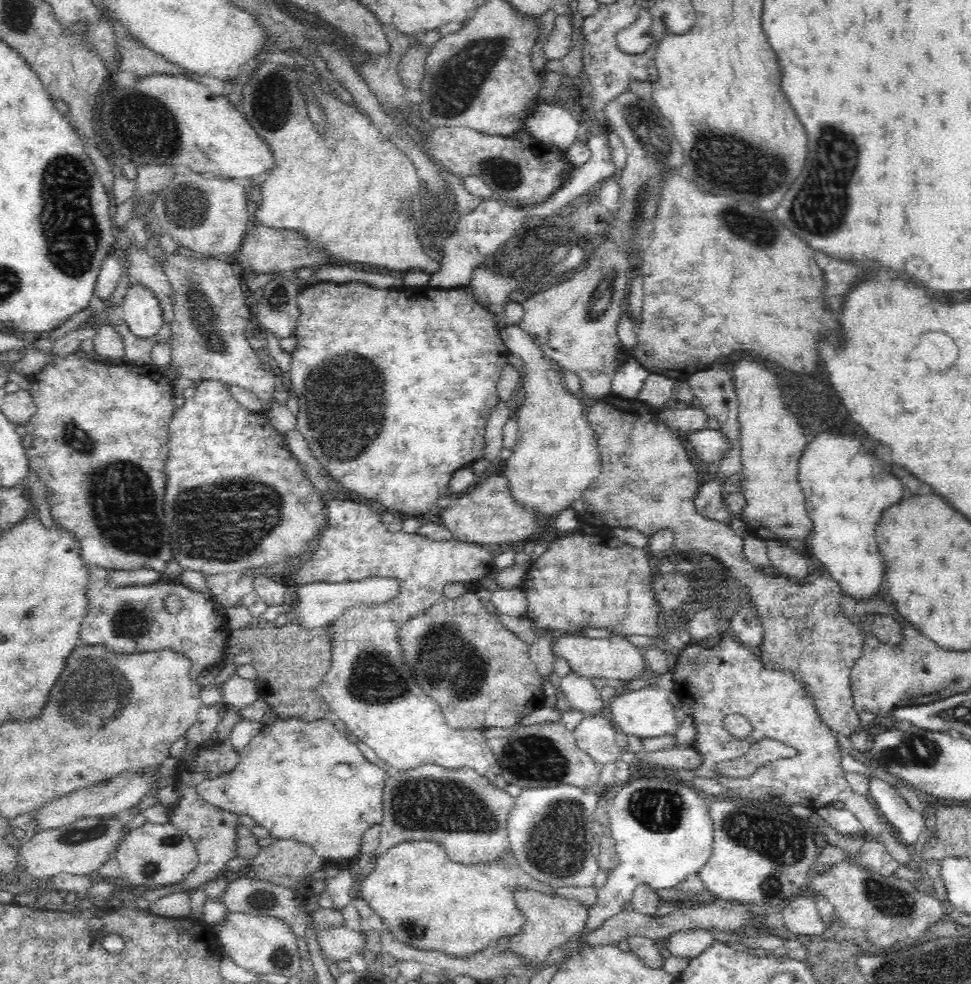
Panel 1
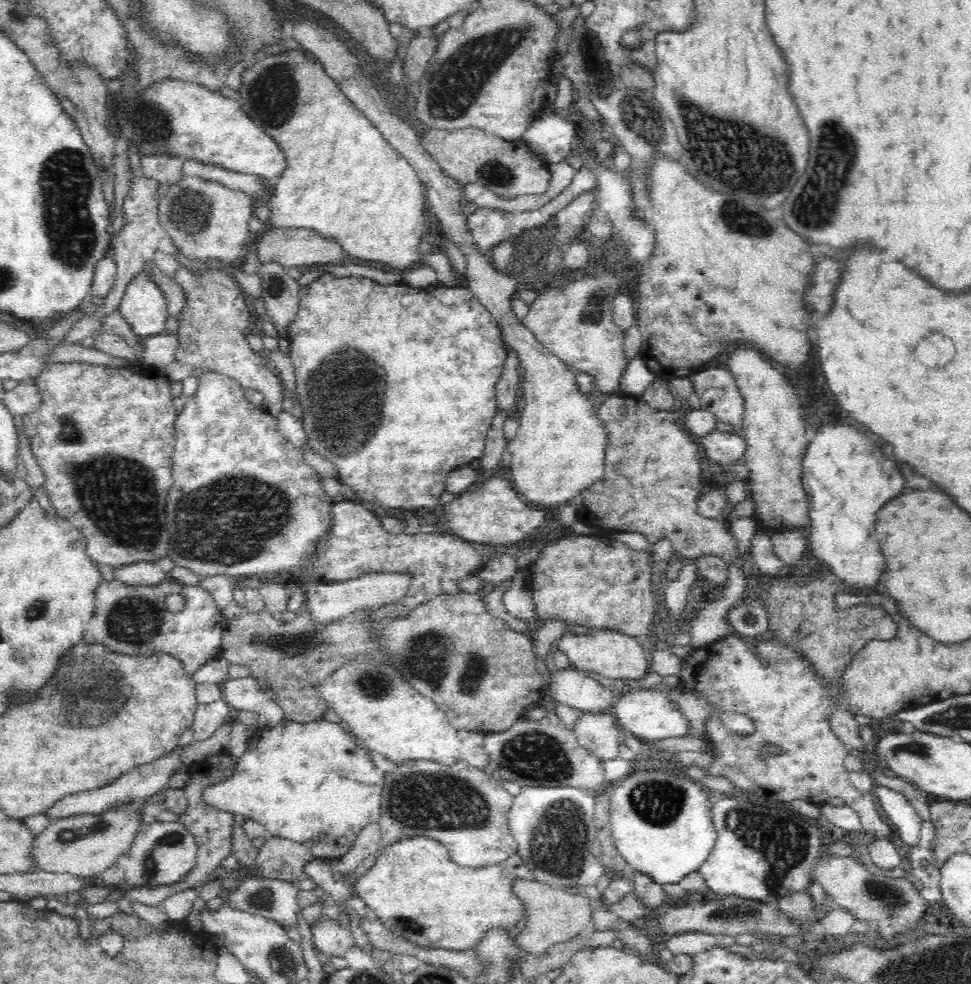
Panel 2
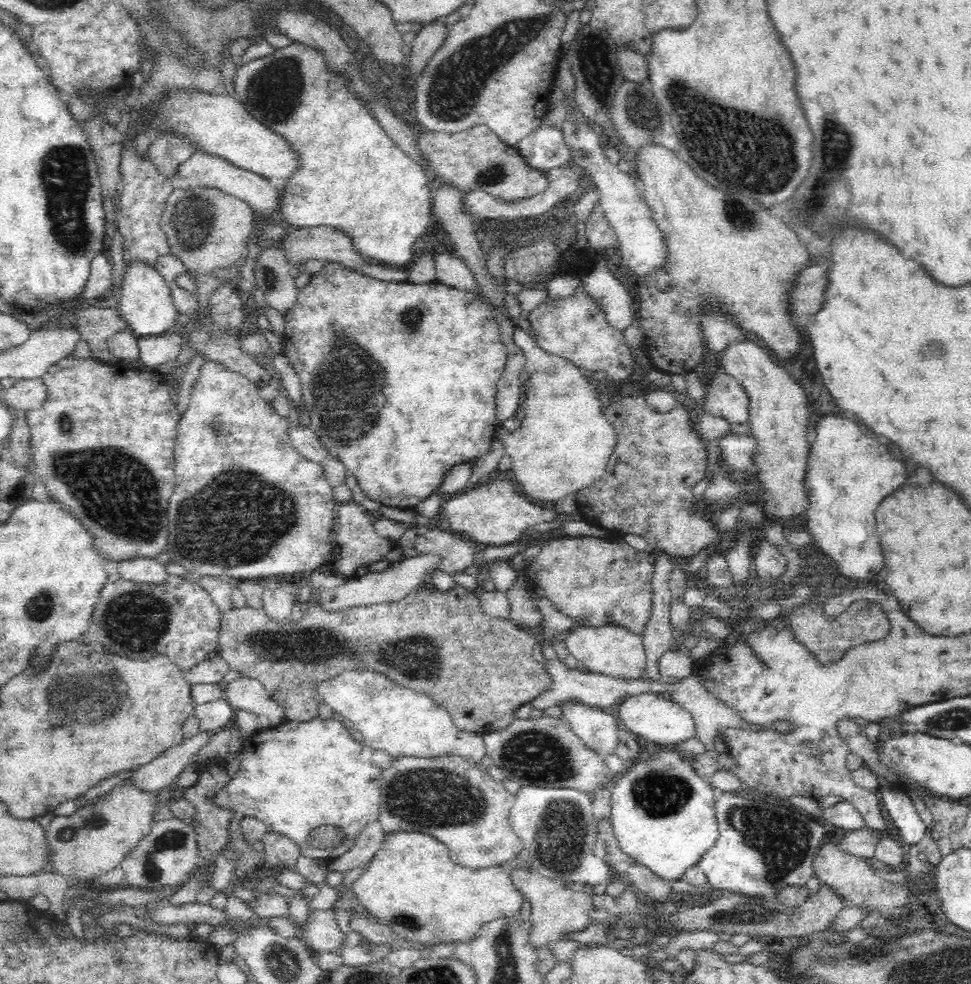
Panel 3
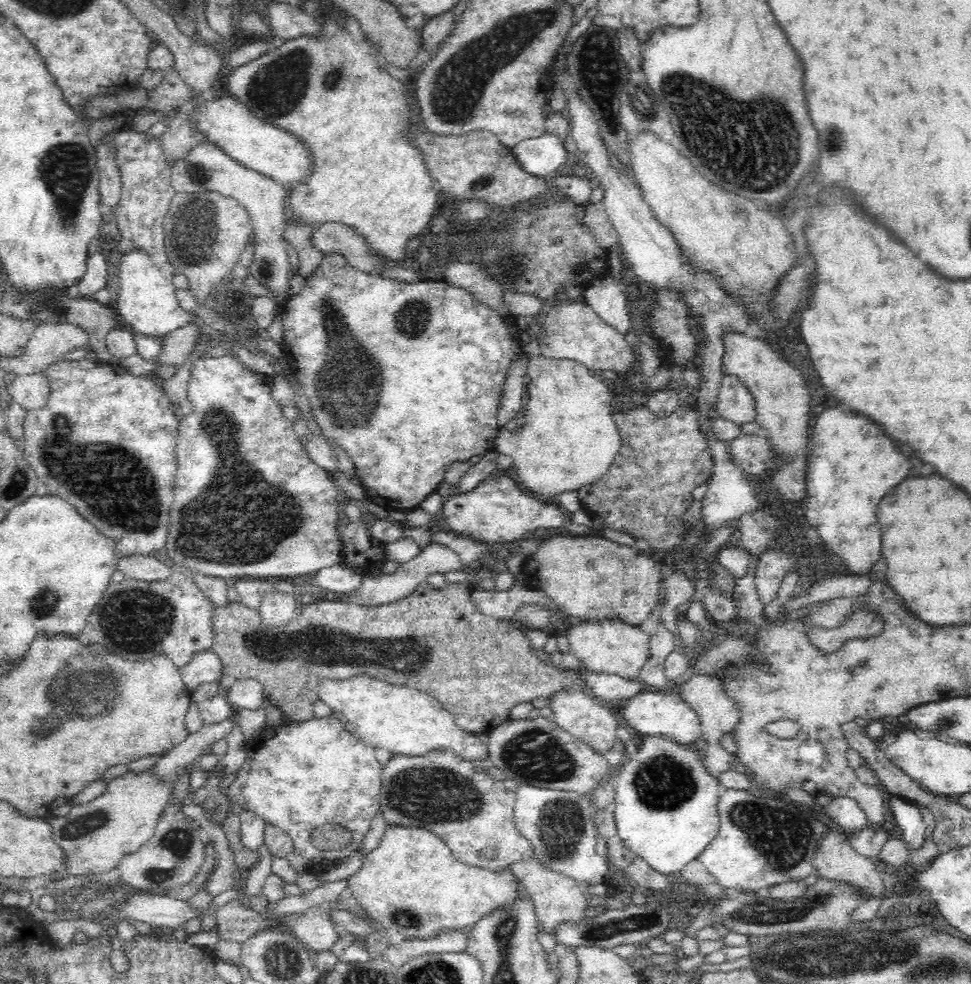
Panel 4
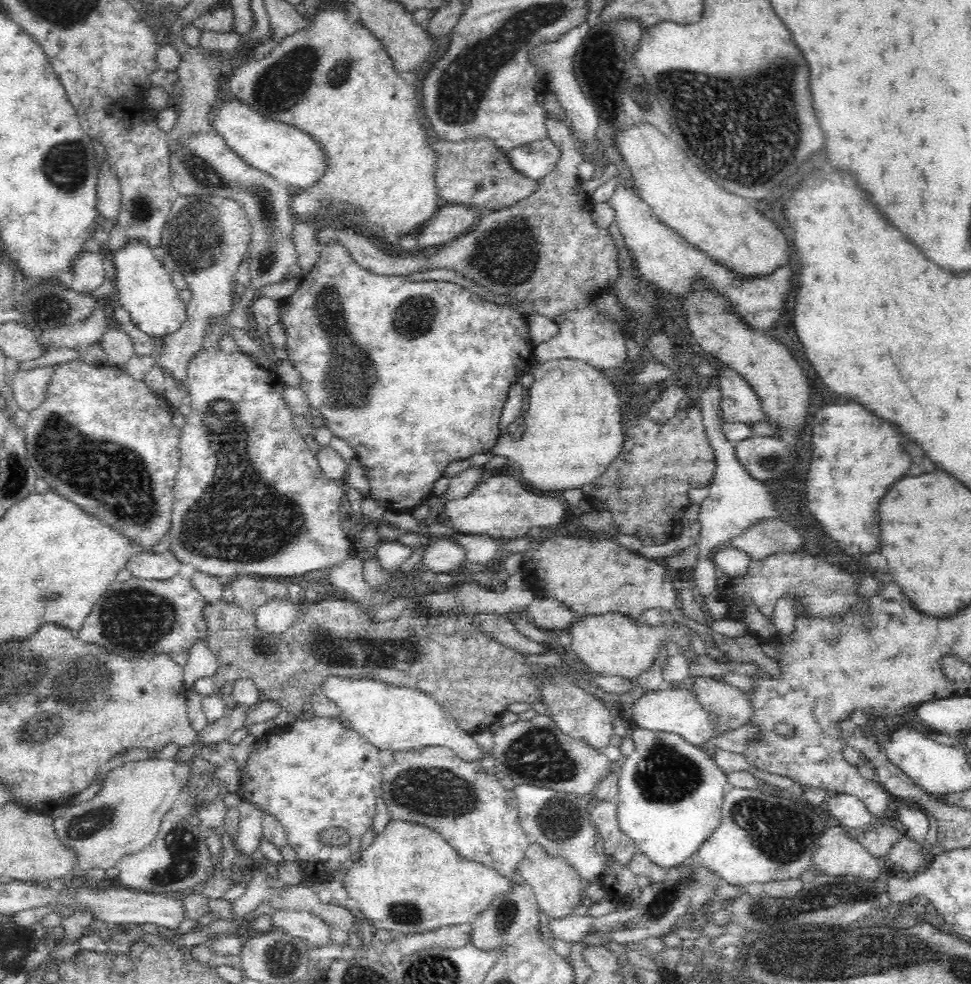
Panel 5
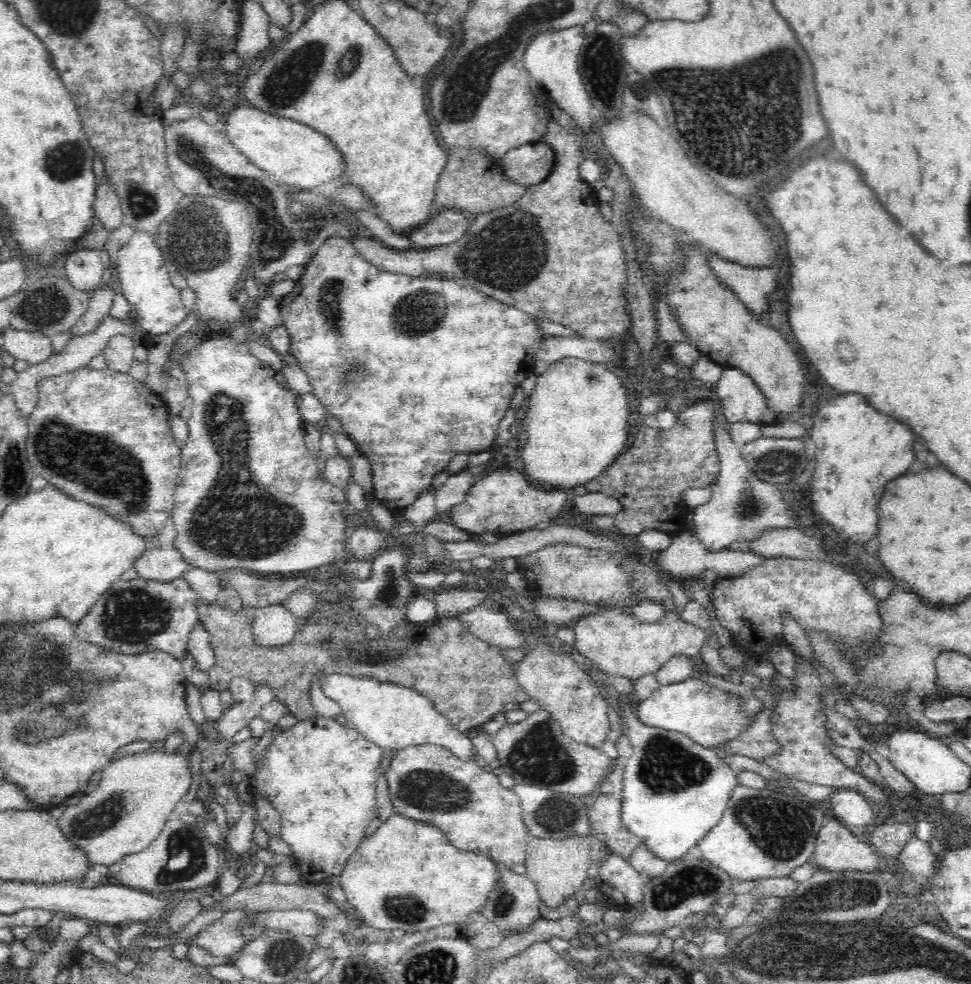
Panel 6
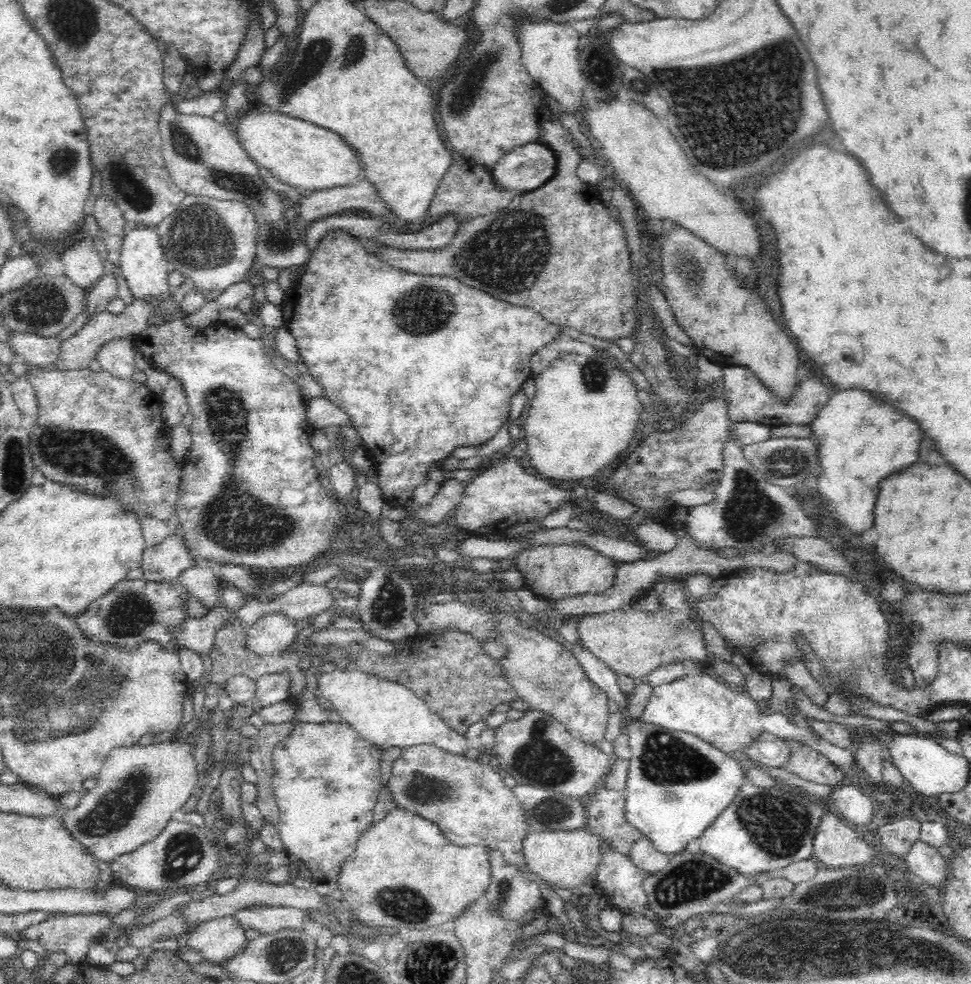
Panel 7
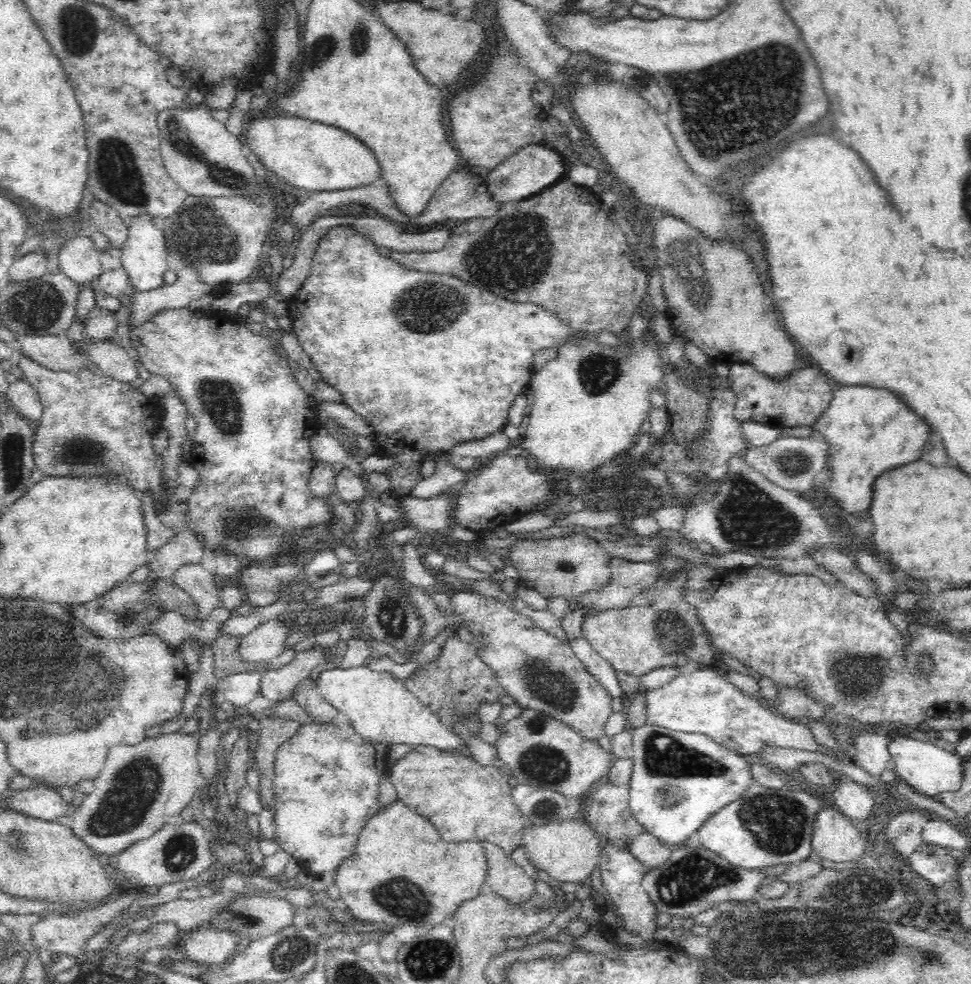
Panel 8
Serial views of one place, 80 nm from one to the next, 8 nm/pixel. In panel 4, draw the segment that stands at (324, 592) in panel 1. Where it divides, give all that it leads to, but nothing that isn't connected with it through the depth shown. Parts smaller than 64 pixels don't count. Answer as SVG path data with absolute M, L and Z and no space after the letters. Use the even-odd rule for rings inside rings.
M429 543L413 560L400 565L401 566L393 574L381 573L376 577L362 573L362 586L360 586L358 590L354 590L354 592L344 592L346 594L341 596L341 599L334 600L346 601L348 603L356 603L364 606L388 604L406 596L410 596L417 585L424 582L428 575L434 573L446 574L452 571L458 571L461 569L462 563L454 550L448 549L448 547L440 543Z

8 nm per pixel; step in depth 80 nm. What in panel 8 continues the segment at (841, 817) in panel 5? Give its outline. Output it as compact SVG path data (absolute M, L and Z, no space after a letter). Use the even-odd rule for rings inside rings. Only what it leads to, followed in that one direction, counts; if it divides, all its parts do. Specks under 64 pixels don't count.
M856 781L836 782L834 786L834 800L838 810L852 822L862 825L870 816L875 803L868 789Z

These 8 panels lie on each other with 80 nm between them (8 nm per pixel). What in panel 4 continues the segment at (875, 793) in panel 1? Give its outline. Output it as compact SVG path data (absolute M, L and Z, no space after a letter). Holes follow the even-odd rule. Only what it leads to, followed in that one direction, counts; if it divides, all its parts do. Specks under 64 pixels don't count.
M888 795L886 802L896 816L896 824L902 828L903 841L907 842L911 849L920 848L925 842L924 830L926 830L926 824L918 809L919 805L903 797L893 795Z

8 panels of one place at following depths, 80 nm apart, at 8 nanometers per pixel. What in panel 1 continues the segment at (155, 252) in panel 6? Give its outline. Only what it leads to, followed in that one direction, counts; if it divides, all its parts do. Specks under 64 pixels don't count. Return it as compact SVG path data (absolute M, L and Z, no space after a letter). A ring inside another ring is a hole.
M140 283L130 285L121 306L132 334L148 339L160 332L164 323L162 306L150 288Z

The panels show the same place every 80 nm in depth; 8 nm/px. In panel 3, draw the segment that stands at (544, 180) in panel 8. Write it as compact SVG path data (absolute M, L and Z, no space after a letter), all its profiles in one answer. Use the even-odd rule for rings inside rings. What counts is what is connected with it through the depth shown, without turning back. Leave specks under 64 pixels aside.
M545 122L536 132L517 142L515 147L529 166L542 172L570 164L571 149L564 142L562 129Z

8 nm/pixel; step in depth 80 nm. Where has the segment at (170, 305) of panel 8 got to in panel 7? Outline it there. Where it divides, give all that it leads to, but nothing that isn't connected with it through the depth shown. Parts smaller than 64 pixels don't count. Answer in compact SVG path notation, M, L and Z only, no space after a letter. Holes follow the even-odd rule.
M185 277L184 282L172 288L172 298L168 301L146 301L142 299L133 299L133 303L126 307L126 310L120 314L114 314L106 310L95 312L89 319L86 320L86 324L73 336L62 342L62 352L58 356L58 360L48 366L48 370L52 369L81 369L86 368L95 359L96 353L100 350L101 346L104 346L109 340L118 338L132 338L136 339L138 335L144 332L144 328L148 325L148 318L152 316L154 312L154 306L160 304L176 304L180 305L182 300L186 298L186 294L190 292L197 292L196 285L190 277Z

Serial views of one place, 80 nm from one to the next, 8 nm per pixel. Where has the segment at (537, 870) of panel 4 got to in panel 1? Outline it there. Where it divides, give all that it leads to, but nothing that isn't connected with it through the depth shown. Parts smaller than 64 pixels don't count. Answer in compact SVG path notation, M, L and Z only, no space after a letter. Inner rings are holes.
M530 887L518 889L515 900L525 917L525 924L522 930L511 938L509 950L522 955L529 966L542 964L555 946L572 941L576 934L584 932L587 926L589 906L584 906L578 900L570 900L558 894L543 894L542 891Z

